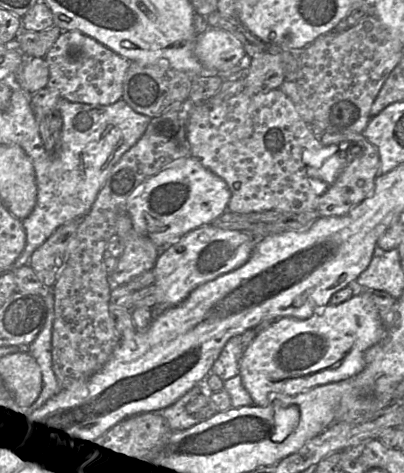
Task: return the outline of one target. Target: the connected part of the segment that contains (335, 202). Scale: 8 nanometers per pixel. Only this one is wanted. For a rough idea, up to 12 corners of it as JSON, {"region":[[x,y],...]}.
{"region":[[324,132],[344,166],[317,199],[343,216],[373,192],[379,154],[362,133]]}

